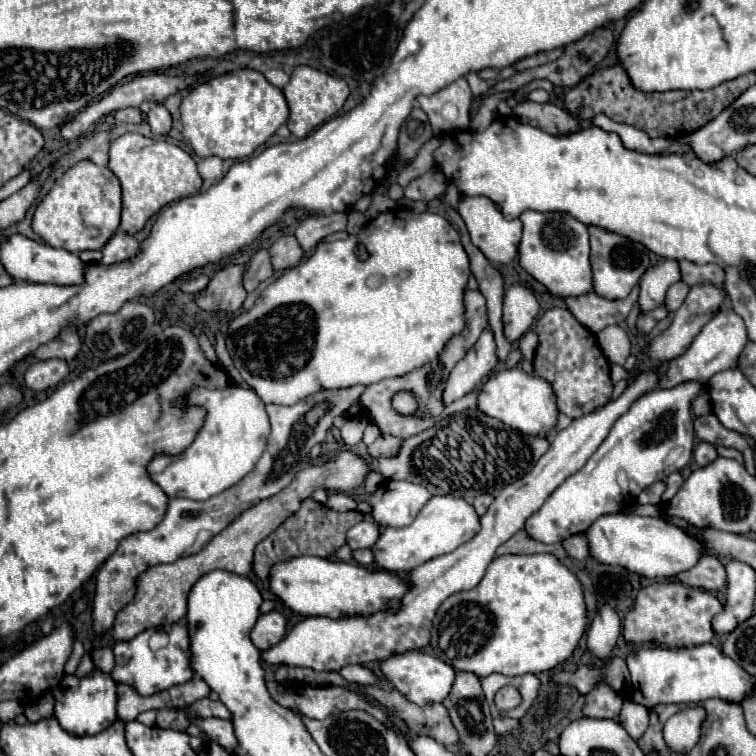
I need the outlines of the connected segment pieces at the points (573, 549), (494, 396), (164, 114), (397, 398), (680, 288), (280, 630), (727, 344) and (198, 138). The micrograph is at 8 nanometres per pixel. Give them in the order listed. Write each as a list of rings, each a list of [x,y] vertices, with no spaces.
[[[578,533],[578,535],[572,535],[568,539],[562,541],[566,553],[574,559],[588,559],[590,557],[590,543],[586,539],[584,533]]]
[[[516,367],[498,371],[484,381],[482,391],[478,395],[478,411],[510,425],[512,429],[530,435],[546,435],[556,425],[556,415],[558,415],[552,387],[544,379],[528,375]]]
[[[150,103],[148,123],[150,123],[154,135],[166,135],[170,131],[170,127],[172,127],[172,117],[170,117],[170,113],[168,113],[168,109],[164,105]]]
[[[406,391],[394,395],[392,405],[394,405],[394,409],[396,409],[398,413],[412,413],[412,411],[418,407],[418,405],[416,405],[416,399],[412,397],[412,393],[406,393]]]
[[[684,281],[674,283],[674,285],[668,289],[668,295],[666,295],[666,301],[664,301],[664,305],[668,307],[668,311],[676,311],[676,309],[684,303],[688,291],[690,291],[690,287],[688,287]]]
[[[270,611],[258,617],[256,625],[250,631],[250,639],[258,649],[266,651],[268,647],[280,643],[284,633],[286,633],[286,619],[278,611]]]
[[[730,307],[720,309],[704,327],[702,331],[696,335],[696,339],[692,341],[692,345],[688,347],[688,351],[680,357],[676,357],[674,361],[670,361],[670,369],[664,381],[660,381],[660,387],[674,387],[686,381],[700,381],[706,383],[714,373],[724,371],[724,369],[732,369],[736,367],[738,355],[744,349],[748,341],[748,331],[746,325],[742,321],[740,315],[736,315]]]
[[[238,69],[232,73],[224,73],[220,77],[214,77],[198,87],[194,87],[180,105],[180,119],[184,125],[184,135],[188,137],[194,153],[198,157],[210,157],[216,155],[220,159],[242,159],[252,155],[268,137],[276,133],[276,129],[286,123],[288,119],[288,105],[284,99],[284,93],[268,83],[262,73],[252,69]]]

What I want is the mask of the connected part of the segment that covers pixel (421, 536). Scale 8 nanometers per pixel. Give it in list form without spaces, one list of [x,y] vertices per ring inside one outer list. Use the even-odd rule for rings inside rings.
[[[442,495],[442,497],[432,497],[410,527],[384,529],[372,551],[376,555],[378,567],[394,573],[408,573],[438,555],[454,551],[462,543],[470,541],[478,531],[480,531],[480,517],[476,509],[472,509],[472,503],[464,501],[462,497]]]

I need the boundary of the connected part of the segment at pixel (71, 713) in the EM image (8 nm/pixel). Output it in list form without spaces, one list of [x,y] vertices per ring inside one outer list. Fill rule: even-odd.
[[[98,667],[86,677],[74,677],[64,675],[60,685],[54,689],[54,715],[62,729],[66,729],[72,735],[96,735],[108,729],[118,717],[116,717],[116,681],[110,673],[102,673]]]

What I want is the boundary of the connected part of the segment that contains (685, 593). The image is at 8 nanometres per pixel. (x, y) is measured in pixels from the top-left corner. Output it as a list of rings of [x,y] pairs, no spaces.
[[[680,581],[652,583],[638,591],[634,609],[624,619],[622,635],[628,645],[644,645],[654,641],[656,645],[670,649],[696,647],[714,639],[712,617],[720,613],[720,609],[724,609],[724,605],[708,591],[686,587]]]

